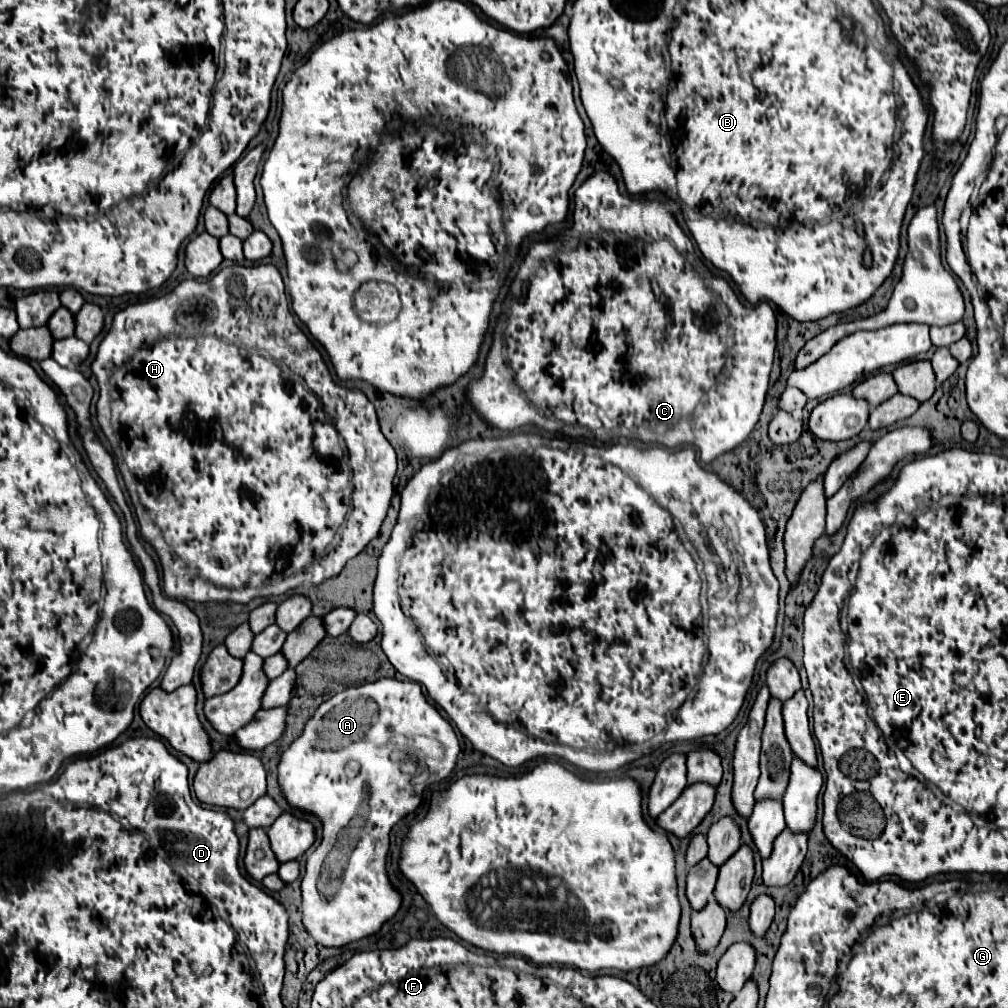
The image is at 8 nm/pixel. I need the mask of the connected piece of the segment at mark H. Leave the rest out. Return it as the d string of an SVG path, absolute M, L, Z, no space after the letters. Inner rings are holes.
M259 263L259 265L231 265L231 267L225 267L221 269L219 273L215 273L213 277L209 277L207 281L185 281L181 283L175 291L171 291L169 295L165 297L158 297L154 299L147 300L147 302L137 302L129 304L125 309L121 309L119 313L115 313L113 317L113 323L111 323L111 329L105 333L99 349L97 349L97 355L91 363L91 371L93 375L97 377L97 383L99 383L99 401L97 401L97 421L105 433L105 437L109 437L109 443L113 443L113 449L117 449L117 453L121 453L123 461L127 463L127 467L133 471L133 475L137 477L137 480L124 479L128 481L127 490L130 494L130 498L133 504L135 517L139 520L139 534L144 537L155 549L155 553L159 555L159 561L163 565L163 593L169 597L169 599L183 599L183 601L197 601L197 603L207 603L207 601L233 601L233 603L249 603L251 599L255 597L273 597L273 595L283 595L291 589L297 589L305 583L309 585L319 585L323 583L325 579L331 579L335 575L341 573L341 569L345 567L345 563L349 559L353 559L355 555L359 555L365 545L377 537L379 533L379 527L387 515L387 509L389 509L389 503L391 503L391 497L393 497L393 477L395 477L395 471L397 471L397 455L395 455L395 449L391 447L391 443L385 439L385 435L381 433L379 429L379 421L377 421L377 415L375 415L375 407L369 403L369 399L365 397L363 391L359 389L345 389L337 383L333 383L331 379L331 373L327 369L327 365L323 363L321 359L321 353L313 347L313 343L307 339L307 335L295 325L295 319L293 315L289 313L289 303L287 303L287 295L285 295L285 285L283 285L283 279L277 271L275 265L271 263ZM253 343L261 345L265 343L267 349L273 345L273 353L277 359L267 359L263 355L263 349L255 347L255 349L249 349L253 347ZM109 381L113 385L113 389L117 391L117 401L111 403L111 413L109 413Z

